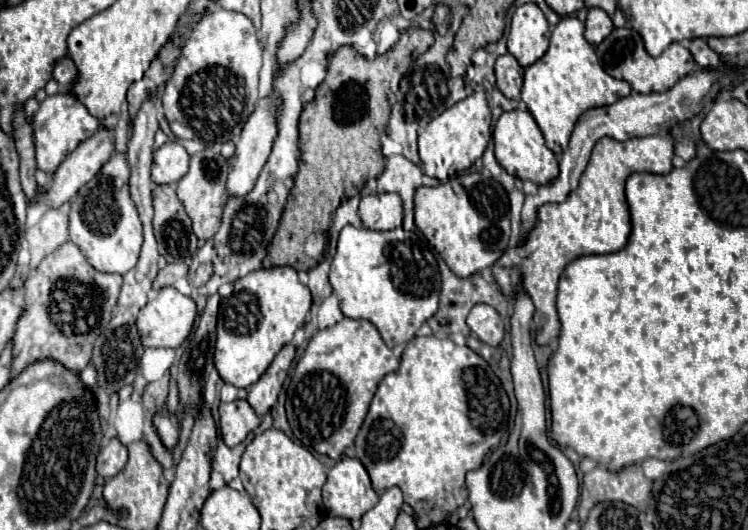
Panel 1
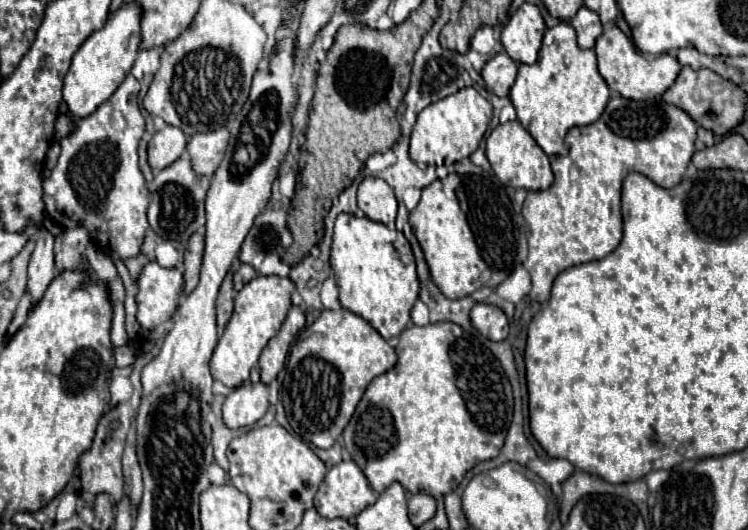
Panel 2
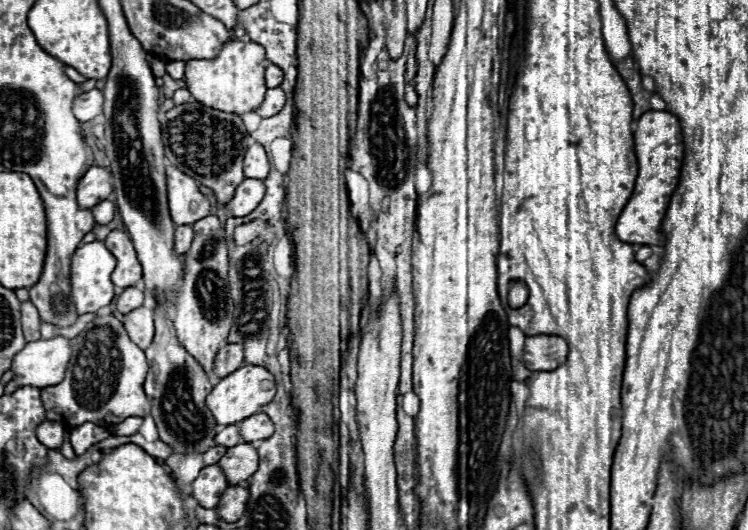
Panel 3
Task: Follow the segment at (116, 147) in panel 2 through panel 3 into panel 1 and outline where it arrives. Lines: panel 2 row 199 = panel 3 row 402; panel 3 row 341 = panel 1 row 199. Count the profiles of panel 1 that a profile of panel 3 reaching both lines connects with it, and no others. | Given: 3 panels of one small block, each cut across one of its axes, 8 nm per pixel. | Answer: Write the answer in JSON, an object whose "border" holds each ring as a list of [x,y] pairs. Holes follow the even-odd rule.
{"border":[[[112,154],[102,170],[78,190],[70,210],[70,240],[84,252],[88,262],[106,274],[124,276],[136,266],[142,246],[142,224],[128,192],[130,168],[124,154]]]}

